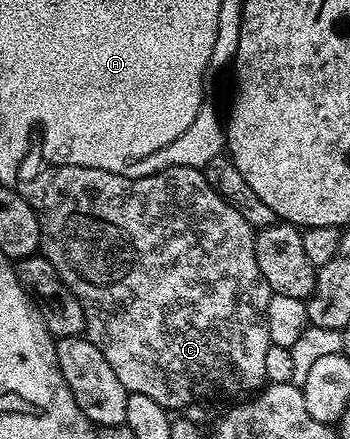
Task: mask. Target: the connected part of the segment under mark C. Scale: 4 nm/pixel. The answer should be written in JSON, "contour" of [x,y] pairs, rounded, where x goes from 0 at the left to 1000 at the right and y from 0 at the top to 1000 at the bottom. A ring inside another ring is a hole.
{"contour":[[[163,376],[126,380],[117,394],[97,396],[74,412],[66,415],[71,421],[63,421],[63,437],[74,462],[97,472],[97,490],[109,490],[114,510],[111,574],[143,599],[154,599],[154,617],[166,617],[177,645],[189,645],[223,690],[234,690],[251,774],[269,781],[269,790],[280,790],[280,800],[291,800],[291,809],[303,809],[303,827],[314,827],[326,854],[337,854],[349,882],[360,882],[369,895],[429,900],[440,918],[474,934],[500,936],[526,932],[557,913],[651,913],[660,904],[691,902],[694,895],[729,897],[769,866],[766,795],[780,793],[780,781],[763,704],[780,665],[769,658],[749,617],[737,617],[731,531],[720,513],[703,508],[703,499],[691,499],[691,490],[680,490],[680,481],[669,481],[669,472],[657,472],[657,462],[646,462],[646,453],[634,453],[623,435],[611,435],[574,387],[543,378],[486,378],[483,385],[411,405],[371,408],[289,385]]]}

